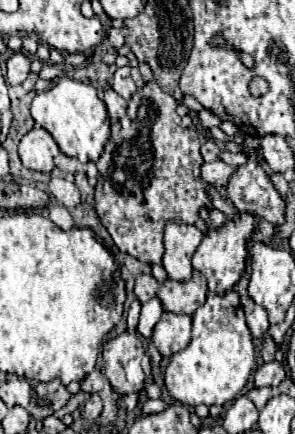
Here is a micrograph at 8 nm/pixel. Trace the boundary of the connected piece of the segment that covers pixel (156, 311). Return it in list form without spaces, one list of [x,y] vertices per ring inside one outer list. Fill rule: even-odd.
[[[158,297],[142,303],[142,313],[140,313],[140,323],[138,323],[138,333],[144,337],[144,339],[150,339],[152,337],[152,331],[154,331],[154,325],[162,319],[164,315],[164,307],[160,303]]]

